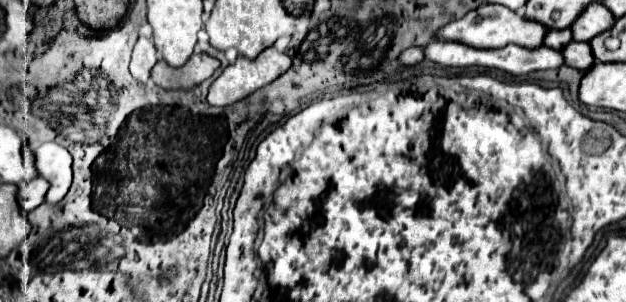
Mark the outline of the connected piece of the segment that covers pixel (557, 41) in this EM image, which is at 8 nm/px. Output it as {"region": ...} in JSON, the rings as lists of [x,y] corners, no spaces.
{"region":[[[569,28],[565,30],[549,30],[543,38],[543,46],[549,46],[553,50],[561,50],[563,46],[567,46],[571,40],[571,34],[569,34]]]}

